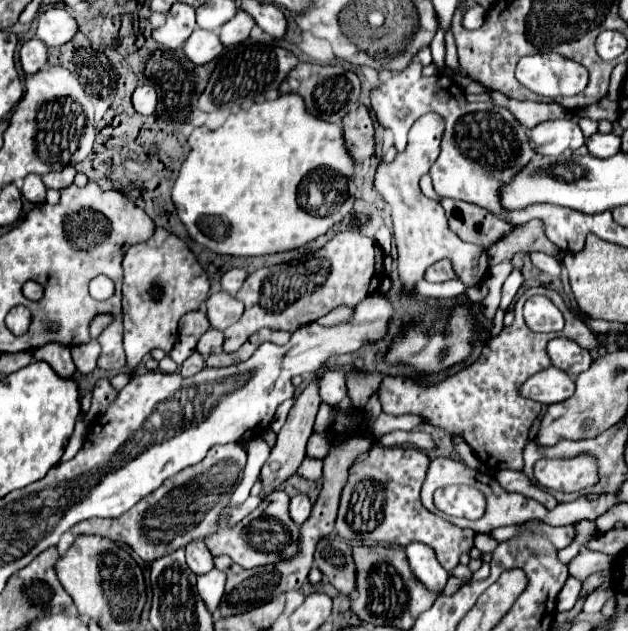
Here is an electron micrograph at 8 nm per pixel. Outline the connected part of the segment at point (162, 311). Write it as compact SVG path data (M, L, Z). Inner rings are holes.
M161 227L145 243L133 245L127 251L123 269L123 349L127 355L127 373L133 373L153 349L163 349L165 353L173 349L179 319L189 311L197 311L209 297L209 279L189 247Z

